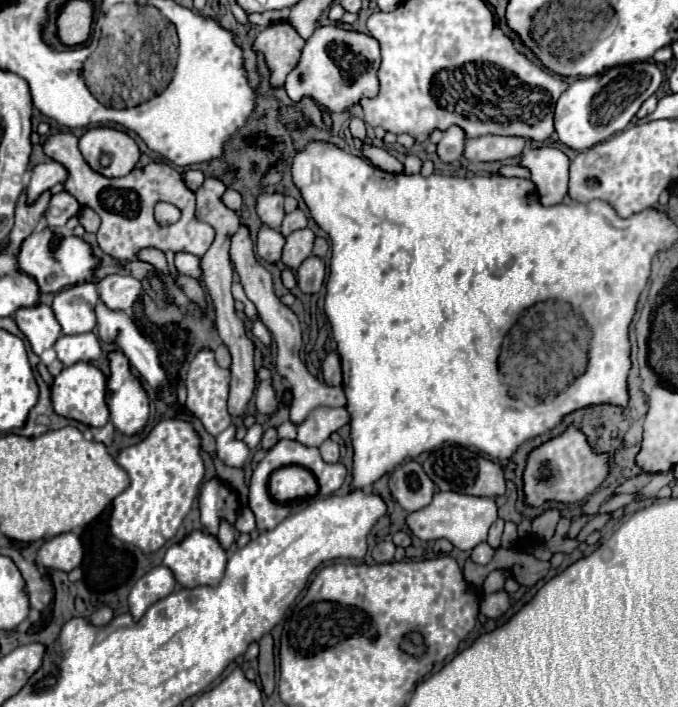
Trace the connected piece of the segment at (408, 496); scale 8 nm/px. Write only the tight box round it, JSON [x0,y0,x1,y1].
[390,461,436,513]

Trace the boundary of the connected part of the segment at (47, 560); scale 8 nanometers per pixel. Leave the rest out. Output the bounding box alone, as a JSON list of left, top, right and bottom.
[38,533,84,571]

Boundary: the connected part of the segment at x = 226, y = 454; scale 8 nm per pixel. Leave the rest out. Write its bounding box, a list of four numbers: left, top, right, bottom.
[216,423,250,467]

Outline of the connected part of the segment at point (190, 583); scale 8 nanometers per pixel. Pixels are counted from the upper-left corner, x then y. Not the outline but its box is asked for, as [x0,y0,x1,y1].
[162,531,228,589]

